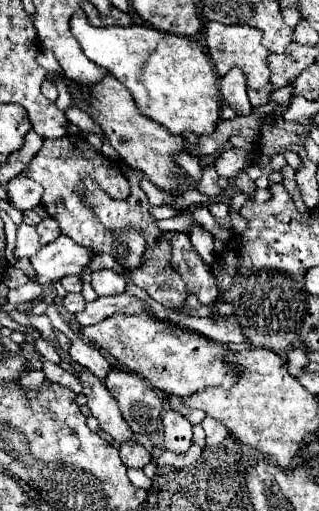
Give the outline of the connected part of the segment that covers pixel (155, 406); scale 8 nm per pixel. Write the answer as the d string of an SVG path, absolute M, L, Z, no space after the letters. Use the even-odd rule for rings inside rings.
M111 368L105 386L119 402L119 410L133 432L149 434L159 428L163 398L155 388L149 388L139 374Z

